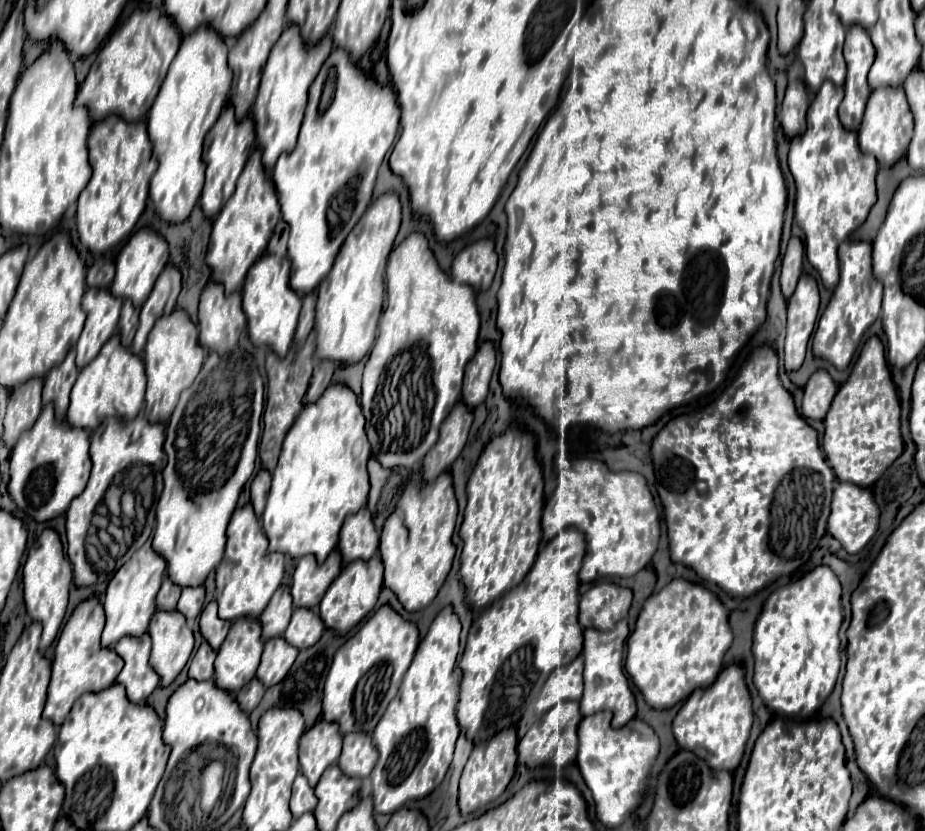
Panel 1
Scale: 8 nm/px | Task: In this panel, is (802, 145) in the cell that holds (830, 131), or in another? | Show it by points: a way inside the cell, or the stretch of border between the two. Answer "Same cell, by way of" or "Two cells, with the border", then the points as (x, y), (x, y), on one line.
Same cell, by way of (816, 138)

